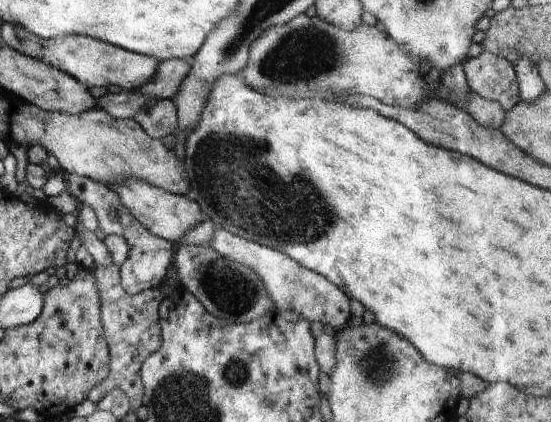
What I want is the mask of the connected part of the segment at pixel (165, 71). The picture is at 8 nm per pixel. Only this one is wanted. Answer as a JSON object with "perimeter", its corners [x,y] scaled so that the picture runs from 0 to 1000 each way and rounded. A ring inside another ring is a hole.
{"perimeter":[[[312,137],[290,147],[283,185],[272,199],[249,209],[252,220],[283,235],[312,235],[347,164],[347,137]]]}

